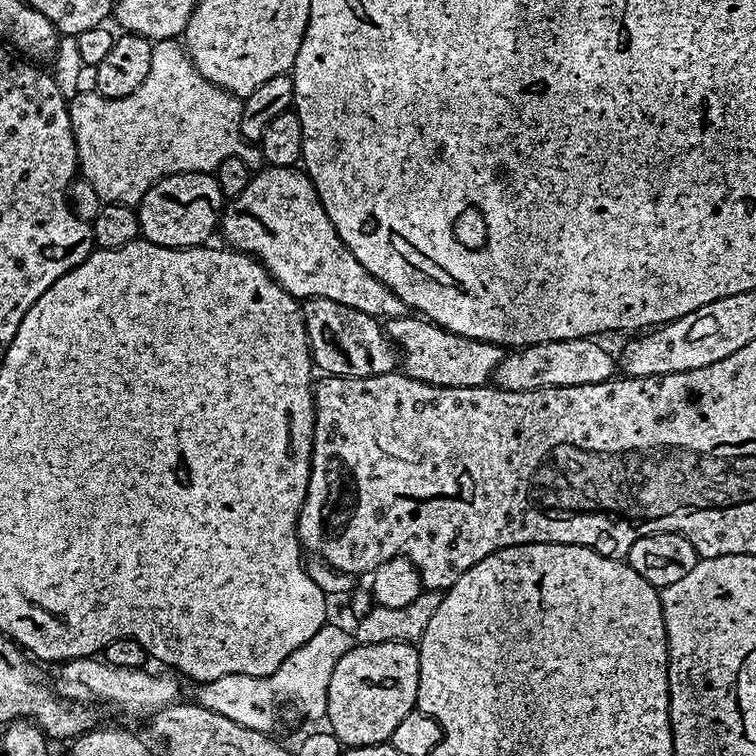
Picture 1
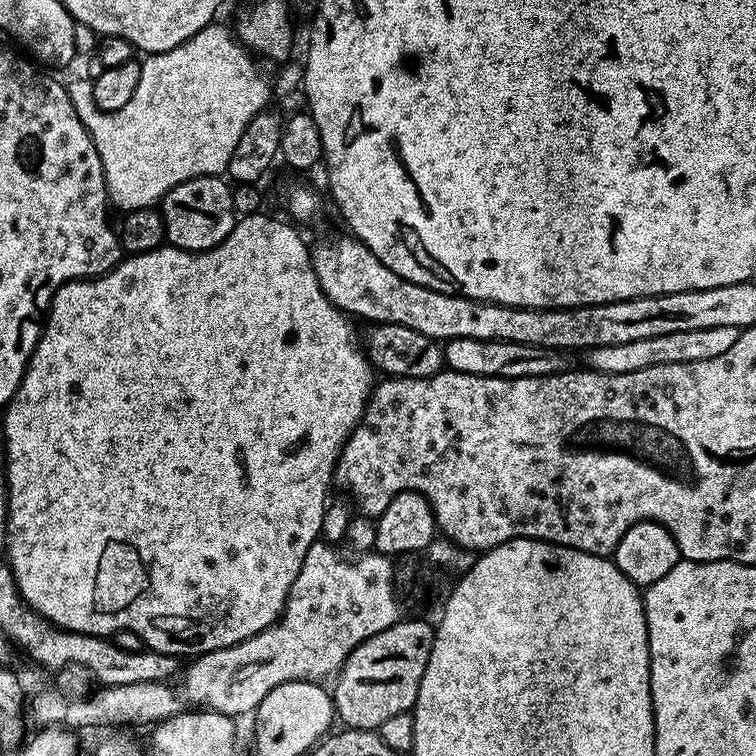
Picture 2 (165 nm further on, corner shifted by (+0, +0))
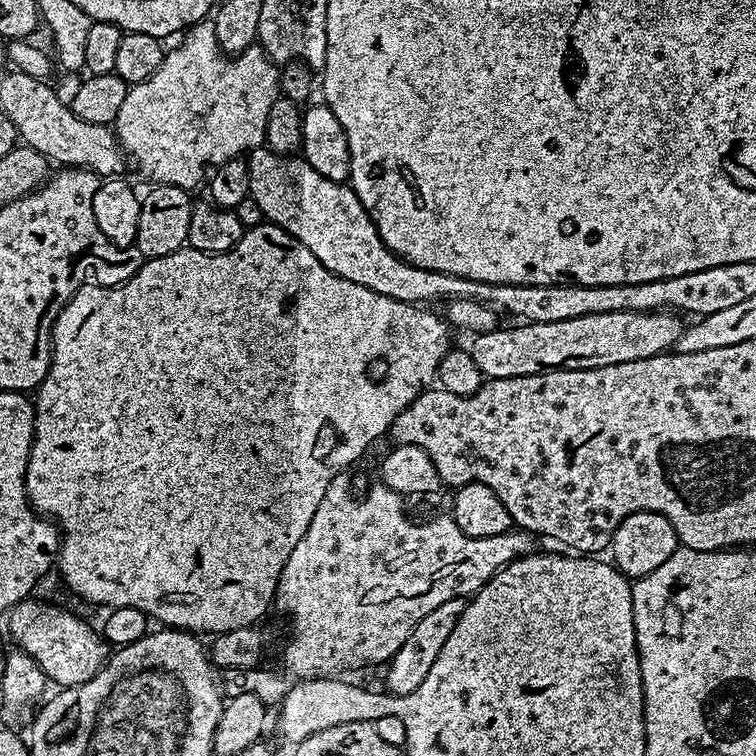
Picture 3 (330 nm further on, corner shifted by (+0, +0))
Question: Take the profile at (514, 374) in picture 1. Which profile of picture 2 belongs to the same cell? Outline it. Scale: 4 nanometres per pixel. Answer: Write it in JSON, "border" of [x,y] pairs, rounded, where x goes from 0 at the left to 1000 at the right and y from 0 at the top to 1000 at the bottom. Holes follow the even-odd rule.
{"border":[[[944,431],[939,437],[907,437],[898,442],[874,442],[870,447],[849,447],[840,452],[823,452],[823,458],[791,458],[776,462],[776,485],[796,495],[839,495],[854,484],[881,484],[886,479],[929,479],[960,468],[976,452],[980,435],[971,431]]]}

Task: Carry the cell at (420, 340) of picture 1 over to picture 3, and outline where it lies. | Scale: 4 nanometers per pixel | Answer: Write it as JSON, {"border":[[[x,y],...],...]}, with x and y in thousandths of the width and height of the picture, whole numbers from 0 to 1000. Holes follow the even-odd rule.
{"border":[[[866,410],[856,413],[812,413],[812,414],[791,414],[772,415],[769,419],[754,421],[749,425],[738,426],[717,426],[716,429],[688,426],[684,434],[667,434],[659,431],[647,439],[632,439],[623,446],[622,464],[627,479],[632,483],[632,489],[638,489],[638,495],[647,503],[663,503],[664,500],[690,500],[692,497],[705,497],[713,492],[731,492],[733,489],[791,489],[796,484],[817,484],[823,479],[844,479],[844,474],[865,474],[876,467],[893,462],[897,447],[906,437],[906,425],[899,425],[898,417],[890,415],[884,410]]]}

